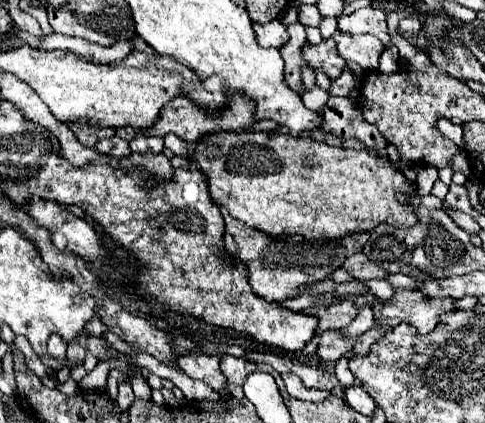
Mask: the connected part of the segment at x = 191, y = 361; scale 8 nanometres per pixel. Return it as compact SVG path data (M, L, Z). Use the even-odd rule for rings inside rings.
M183 355L177 361L189 377L207 383L211 389L221 391L223 387L227 387L227 379L219 367L219 355Z

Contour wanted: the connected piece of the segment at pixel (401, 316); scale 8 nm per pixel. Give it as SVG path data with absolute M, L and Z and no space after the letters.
M395 289L389 301L377 299L371 309L375 313L375 325L397 327L405 321L425 335L439 325L441 313L453 311L453 299L425 299L419 291Z

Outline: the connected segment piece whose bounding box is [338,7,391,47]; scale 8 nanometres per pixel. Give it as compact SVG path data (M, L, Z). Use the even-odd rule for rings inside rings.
M363 7L349 17L338 18L339 30L350 34L375 35L385 47L391 45L391 37L385 23L385 13L381 7Z

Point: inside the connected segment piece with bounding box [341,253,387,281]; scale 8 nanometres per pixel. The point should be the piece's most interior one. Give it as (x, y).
(358, 265)

